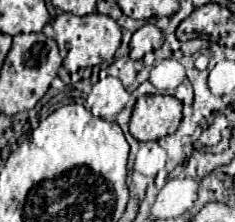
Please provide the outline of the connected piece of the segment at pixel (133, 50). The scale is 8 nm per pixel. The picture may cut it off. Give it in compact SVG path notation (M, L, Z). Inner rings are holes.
M146 23L130 39L130 57L132 59L142 59L148 51L154 51L154 49L162 47L162 43L164 43L162 31L156 25Z

